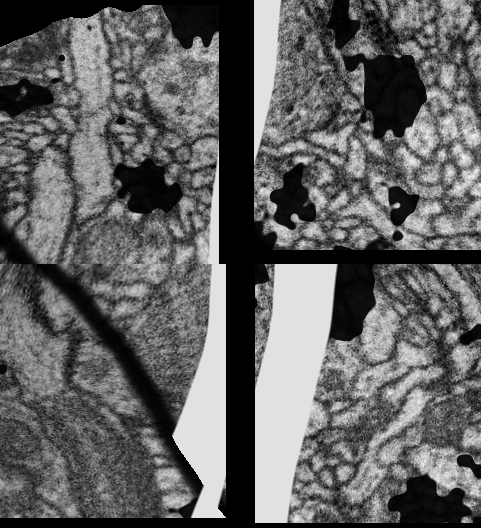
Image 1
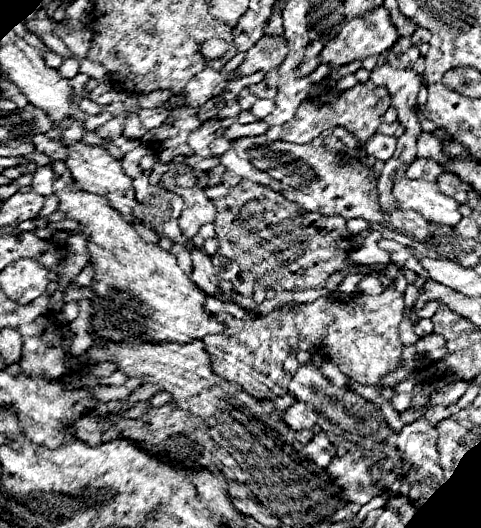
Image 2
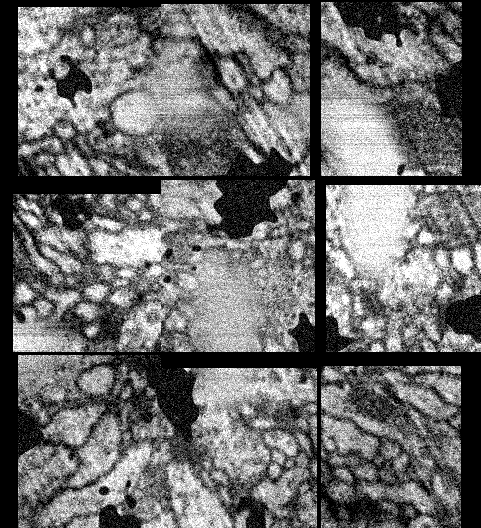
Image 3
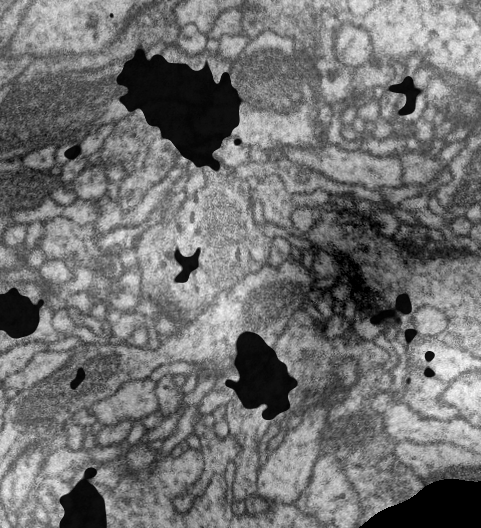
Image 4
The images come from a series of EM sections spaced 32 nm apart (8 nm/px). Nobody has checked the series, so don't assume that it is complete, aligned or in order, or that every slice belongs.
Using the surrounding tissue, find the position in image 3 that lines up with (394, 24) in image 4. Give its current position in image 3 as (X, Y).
(85, 98)

